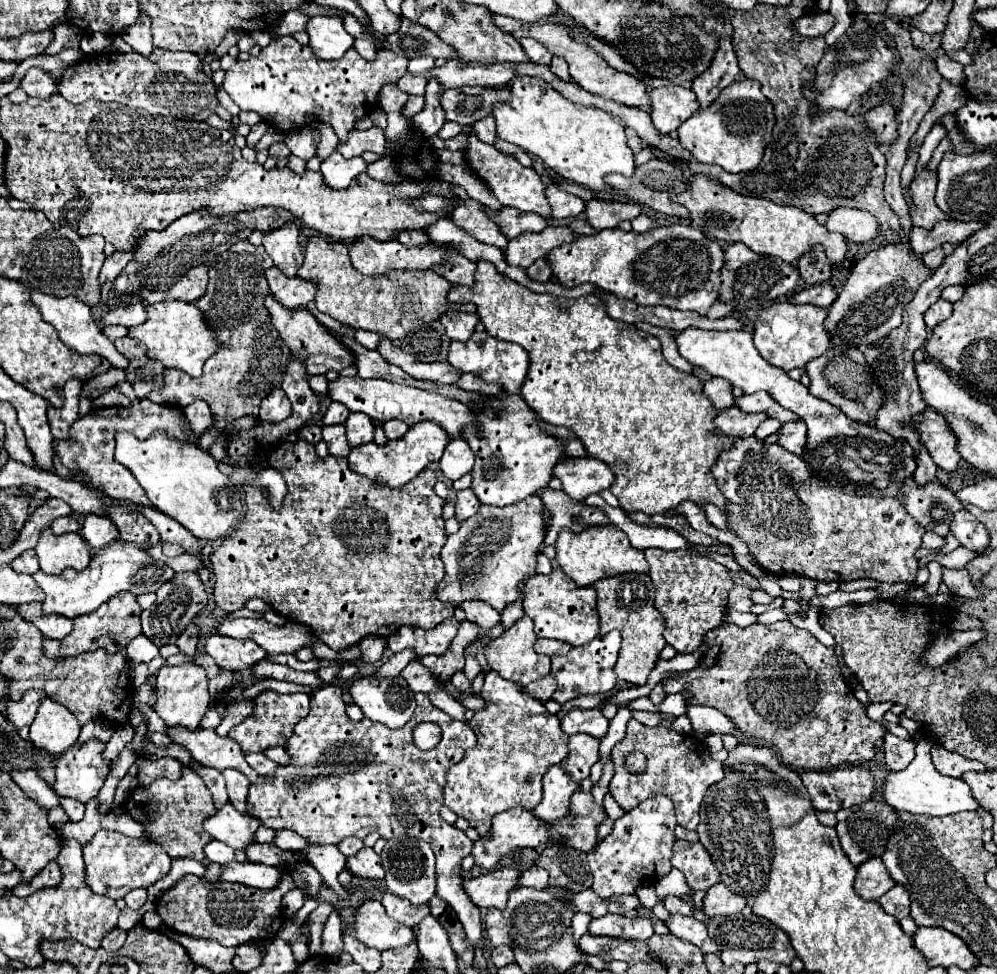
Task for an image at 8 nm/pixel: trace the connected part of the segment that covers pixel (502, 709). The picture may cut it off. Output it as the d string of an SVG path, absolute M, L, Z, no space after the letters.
M489 672L485 676L485 686L481 692L481 698L487 702L487 708L481 712L475 712L469 726L477 734L477 746L467 752L467 756L447 772L447 786L443 790L445 794L445 806L453 810L457 816L463 816L469 820L473 828L479 830L481 836L487 834L491 828L491 818L499 812L511 810L511 808L525 808L531 810L541 802L541 778L543 774L557 762L567 756L567 734L559 728L559 718L549 714L545 706L525 694L521 686L511 684L509 680L503 680L497 672Z

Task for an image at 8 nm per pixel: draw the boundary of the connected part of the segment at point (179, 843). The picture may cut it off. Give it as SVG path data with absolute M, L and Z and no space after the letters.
M183 766L179 780L159 778L147 788L135 788L125 802L125 808L145 826L145 838L159 842L171 858L193 858L205 862L203 844L211 842L211 836L203 830L201 824L207 814L215 812L215 804L209 788L191 766Z

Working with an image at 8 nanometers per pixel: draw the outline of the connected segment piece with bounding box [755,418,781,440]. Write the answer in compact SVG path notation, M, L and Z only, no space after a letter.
M767 418L759 428L757 428L757 432L755 432L755 438L757 440L763 440L763 438L767 438L769 434L775 434L777 430L779 430L779 420L773 420L773 418Z

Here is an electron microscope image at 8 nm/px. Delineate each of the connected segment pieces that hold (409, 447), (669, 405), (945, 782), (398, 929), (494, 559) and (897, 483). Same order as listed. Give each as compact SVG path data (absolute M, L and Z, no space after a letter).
M423 422L415 424L407 430L407 434L399 440L387 440L387 444L379 446L375 442L369 442L361 448L353 448L347 456L349 468L357 474L367 476L369 480L389 486L389 488L403 488L409 480L413 480L421 470L425 470L431 462L439 462L443 456L443 450L451 438L439 430L435 422Z
M479 260L477 262L477 272L475 272L475 284L473 288L463 288L463 286L453 286L451 292L449 292L449 302L473 302L477 306L477 312L479 312L479 318L481 322L485 324L487 332L497 338L497 340L505 340L505 342L515 342L519 346L523 346L527 352L529 352L529 360L531 360L531 368L529 368L529 374L527 374L527 380L523 382L523 388L521 388L521 396L523 400L531 406L531 410L543 418L547 424L551 426L563 426L563 428L569 428L571 432L575 432L575 436L583 442L585 446L585 452L591 456L591 458L597 458L597 460L603 460L611 472L615 474L615 482L611 484L611 492L617 496L623 512L643 512L647 516L655 516L655 514L667 514L669 510L675 510L677 506L681 506L685 500L691 500L695 502L701 510L705 508L705 504L715 504L725 516L729 516L729 510L725 506L725 496L723 492L719 490L719 486L715 484L715 478L711 474L711 468L715 466L717 458L719 458L719 452L723 450L731 450L733 448L733 442L727 440L727 436L721 436L721 432L715 432L715 416L717 416L717 410L713 408L713 404L709 402L709 398L703 394L703 382L699 382L693 374L685 374L677 368L673 368L671 364L665 364L665 358L663 358L663 352L661 352L661 342L651 336L649 332L643 332L639 328L635 328L633 324L625 324L625 322L617 322L613 318L607 316L601 300L593 294L589 296L581 296L577 300L565 300L565 298L555 298L551 294L535 294L531 290L527 290L525 286L519 286L517 282L505 278L503 274L499 274L495 270L495 266L487 260Z
M919 740L915 760L901 772L889 772L883 784L883 800L901 812L911 814L929 814L929 816L947 816L963 810L977 810L979 804L971 796L967 784L961 778L949 778L935 770L931 762L931 742Z
M365 900L357 906L353 912L353 922L343 928L343 934L351 934L381 952L409 944L415 938L413 928L389 918L383 904L377 900Z
M533 494L503 508L481 506L475 516L461 522L459 532L449 536L441 550L445 578L437 588L439 600L455 606L463 600L483 600L501 612L507 604L513 604L519 598L519 582L535 574L537 554L543 540L543 502L539 496Z
M687 328L675 340L677 340L679 354L693 366L701 366L711 376L725 378L731 386L741 388L745 394L763 390L771 394L771 398L775 398L783 408L799 414L807 424L807 444L801 458L809 464L811 474L817 480L823 480L829 486L837 486L845 490L847 484L843 484L843 480L837 476L837 470L835 470L835 464L839 464L839 460L867 460L867 464L887 464L887 460L891 460L891 464L895 464L895 480L891 480L891 488L883 488L883 492L875 492L875 496L879 498L891 496L901 500L903 496L901 488L909 478L913 478L917 468L915 452L907 440L893 438L891 434L887 434L885 430L879 430L873 424L855 422L847 418L837 406L823 402L821 398L815 398L807 390L807 386L791 380L785 370L779 370L777 366L761 358L757 348L753 346L753 332L749 330L727 330L727 332L709 330L707 332L707 330Z

